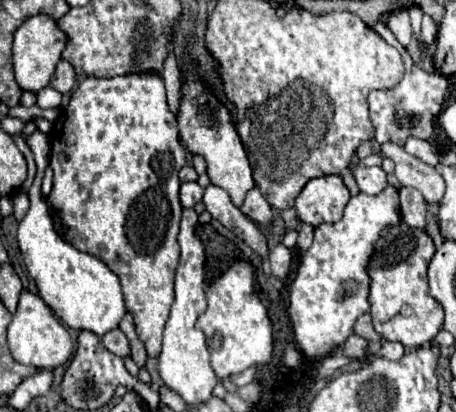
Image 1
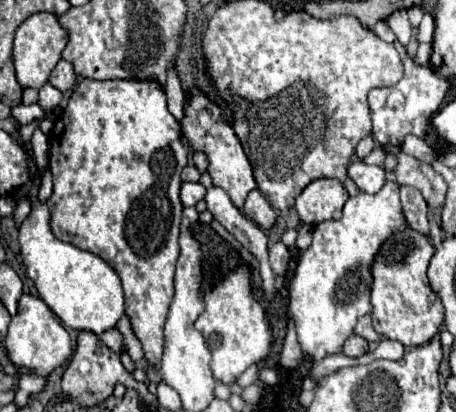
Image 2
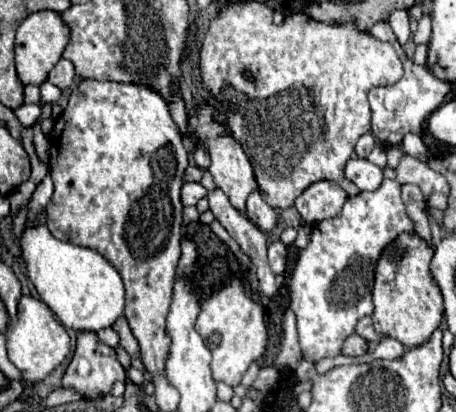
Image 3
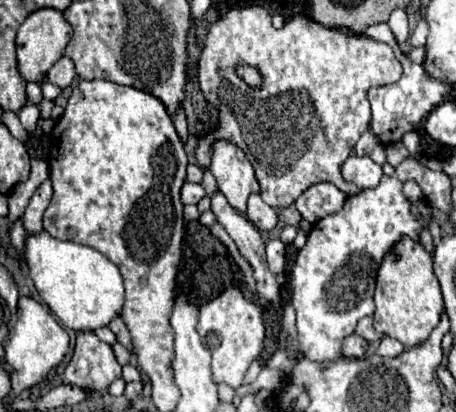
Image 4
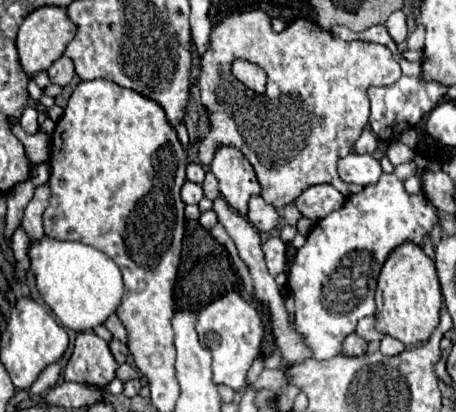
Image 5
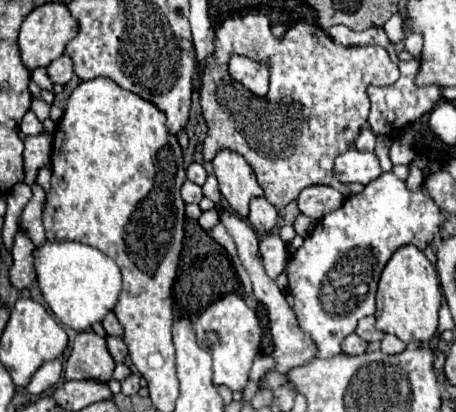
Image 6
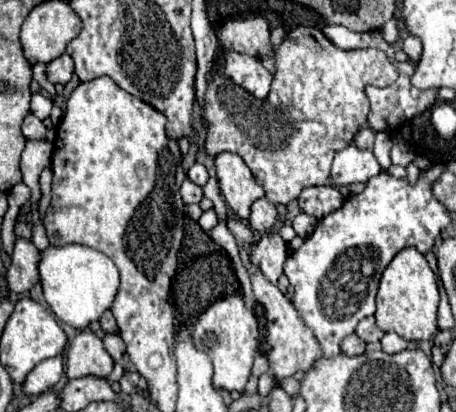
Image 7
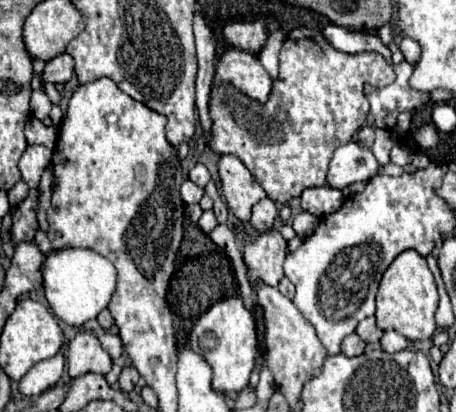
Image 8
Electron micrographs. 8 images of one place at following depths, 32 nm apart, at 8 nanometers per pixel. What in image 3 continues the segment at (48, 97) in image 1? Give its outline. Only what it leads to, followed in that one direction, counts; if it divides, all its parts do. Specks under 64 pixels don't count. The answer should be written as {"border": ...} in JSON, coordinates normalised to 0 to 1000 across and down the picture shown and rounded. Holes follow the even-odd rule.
{"border":[[[96,199],[92,209],[88,209],[88,233],[92,233],[92,252],[96,248],[105,248],[112,252],[116,265],[127,257],[127,238],[132,238],[132,218],[118,209],[118,204],[110,204],[110,199]]]}

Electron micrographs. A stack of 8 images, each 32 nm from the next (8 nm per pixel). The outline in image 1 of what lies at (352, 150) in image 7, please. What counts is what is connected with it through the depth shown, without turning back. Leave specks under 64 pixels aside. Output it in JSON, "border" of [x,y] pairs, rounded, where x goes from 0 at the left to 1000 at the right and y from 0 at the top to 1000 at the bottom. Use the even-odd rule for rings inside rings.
{"border":[[[772,403],[772,422],[781,432],[781,447],[794,466],[803,471],[833,471],[846,451],[846,417],[833,403],[816,403],[816,408],[798,408],[798,403]]]}

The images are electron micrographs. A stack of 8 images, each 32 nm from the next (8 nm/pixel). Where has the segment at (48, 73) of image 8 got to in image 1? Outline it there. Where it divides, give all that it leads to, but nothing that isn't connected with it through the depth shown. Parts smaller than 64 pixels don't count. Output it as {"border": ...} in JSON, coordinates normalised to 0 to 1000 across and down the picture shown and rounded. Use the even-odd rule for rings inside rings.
{"border":[[[132,146],[118,180],[114,180],[114,189],[110,189],[110,209],[123,214],[127,223],[145,228],[149,218],[158,218],[162,199],[167,199],[167,180],[162,180],[158,155],[145,150],[145,146]]]}

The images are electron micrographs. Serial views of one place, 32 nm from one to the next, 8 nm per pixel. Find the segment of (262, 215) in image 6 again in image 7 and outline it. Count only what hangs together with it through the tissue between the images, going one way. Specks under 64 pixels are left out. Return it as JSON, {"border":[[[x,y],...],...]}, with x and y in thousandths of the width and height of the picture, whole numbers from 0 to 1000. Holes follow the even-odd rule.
{"border":[[[570,481],[553,495],[553,519],[544,529],[548,549],[566,563],[588,563],[610,534],[610,510],[588,481]]]}

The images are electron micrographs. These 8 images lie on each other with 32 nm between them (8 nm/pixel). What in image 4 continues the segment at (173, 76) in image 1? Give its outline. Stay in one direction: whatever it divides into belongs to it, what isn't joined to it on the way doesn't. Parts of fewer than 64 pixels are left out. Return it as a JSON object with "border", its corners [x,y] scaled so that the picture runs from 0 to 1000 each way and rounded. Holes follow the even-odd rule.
{"border":[[[395,262],[395,267],[386,272],[386,282],[382,282],[382,306],[386,306],[390,330],[408,345],[408,340],[412,340],[412,316],[408,316],[408,282],[404,282],[399,262]]]}

